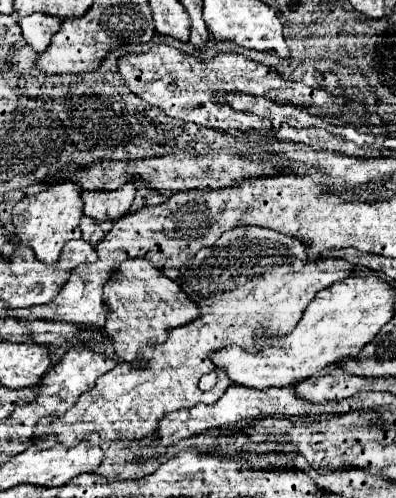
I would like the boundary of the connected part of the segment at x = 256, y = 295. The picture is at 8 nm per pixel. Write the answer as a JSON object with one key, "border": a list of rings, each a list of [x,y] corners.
{"border":[[[239,227],[223,233],[213,247],[201,249],[179,269],[179,287],[199,305],[199,317],[173,329],[165,343],[141,349],[139,367],[117,363],[115,369],[101,375],[97,385],[83,393],[63,417],[41,427],[39,439],[53,437],[65,445],[89,441],[97,447],[119,441],[127,447],[131,441],[151,437],[161,415],[191,409],[199,403],[215,403],[231,381],[219,373],[211,391],[205,393],[199,389],[201,375],[217,371],[207,353],[231,343],[251,349],[259,329],[267,329],[279,337],[287,335],[299,323],[303,309],[315,293],[347,279],[351,271],[361,271],[361,267],[345,259],[311,261],[305,251],[293,253],[291,237],[271,229]]]}

